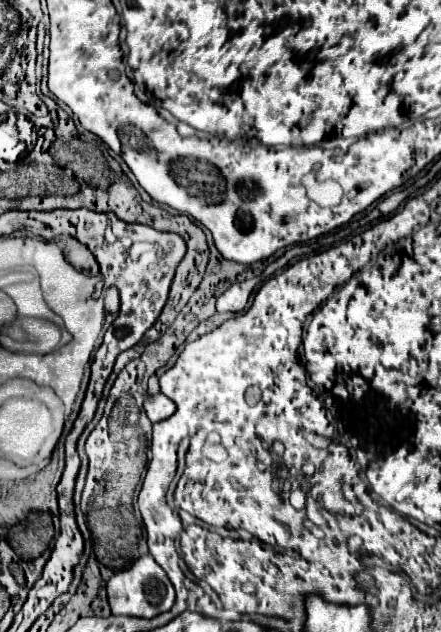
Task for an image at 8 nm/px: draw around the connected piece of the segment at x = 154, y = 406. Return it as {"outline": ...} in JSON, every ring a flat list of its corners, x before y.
{"outline":[[158,393,158,395,146,397,144,411,146,411,146,415,148,415,148,419,152,423,158,423,158,421,164,421,164,419,168,419,168,417,174,415,176,403,170,397,166,397,164,393]]}

